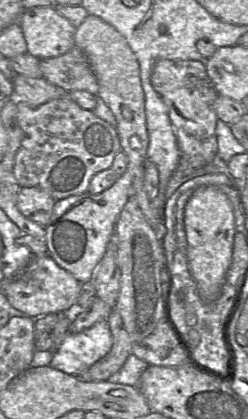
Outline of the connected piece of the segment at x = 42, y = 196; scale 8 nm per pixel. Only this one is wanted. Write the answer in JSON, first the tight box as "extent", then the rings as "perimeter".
{"extent":[17,187,55,227],"perimeter":[[[37,187],[20,188],[17,207],[29,220],[45,227],[51,218],[55,200]]]}

